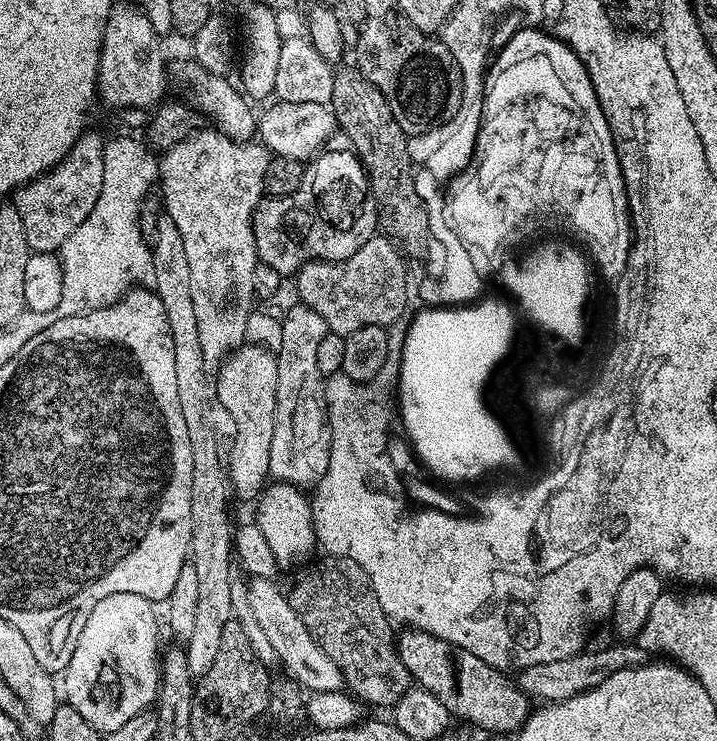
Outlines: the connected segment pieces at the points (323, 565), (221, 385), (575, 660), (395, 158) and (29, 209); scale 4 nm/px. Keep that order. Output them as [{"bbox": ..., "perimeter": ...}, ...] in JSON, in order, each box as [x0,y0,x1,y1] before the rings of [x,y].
[{"bbox":[289,556,414,710],"perimeter":[[[326,556],[323,559],[307,567],[294,588],[289,590],[291,605],[302,618],[302,626],[310,630],[314,642],[318,642],[318,646],[322,646],[322,650],[330,654],[330,662],[338,666],[347,691],[365,705],[377,704],[385,710],[391,709],[398,702],[398,698],[402,698],[402,694],[406,694],[414,684],[412,675],[406,670],[406,666],[402,666],[402,658],[396,653],[397,637],[394,632],[392,636],[393,621],[382,610],[381,603],[369,584],[369,576],[358,562],[340,556]]]},{"bbox":[215,342,278,485],"perimeter":[[[249,342],[237,348],[215,373],[215,399],[218,404],[220,400],[221,406],[228,411],[228,416],[236,427],[232,453],[227,453],[226,456],[226,469],[233,485],[240,483],[263,485],[269,479],[270,441],[274,439],[277,386],[278,366],[275,355]]]},{"bbox":[514,642,646,702],"perimeter":[[[616,642],[609,648],[596,648],[593,652],[581,650],[570,658],[558,658],[558,662],[542,662],[538,666],[526,666],[515,673],[514,683],[533,701],[555,702],[569,700],[580,692],[602,686],[610,674],[627,668],[637,668],[645,663],[646,654],[634,642]]]},{"bbox":[330,66,424,250],"perimeter":[[[349,66],[341,72],[339,69],[334,75],[330,108],[339,131],[351,138],[358,138],[356,154],[367,176],[367,189],[377,209],[382,210],[384,216],[388,215],[396,231],[391,233],[392,243],[403,250],[419,250],[424,241],[424,212],[420,212],[420,204],[416,204],[416,196],[412,196],[415,178],[414,161],[408,152],[409,136],[402,126],[398,126],[386,98],[382,98],[382,94],[360,73],[359,68]]]},{"bbox":[14,131,106,253],"perimeter":[[[85,131],[66,158],[59,160],[40,179],[23,184],[14,193],[14,203],[18,214],[22,214],[22,227],[26,229],[26,242],[33,253],[59,253],[66,238],[86,222],[90,210],[94,210],[94,202],[98,202],[98,194],[102,194],[106,140],[92,131]]]}]

